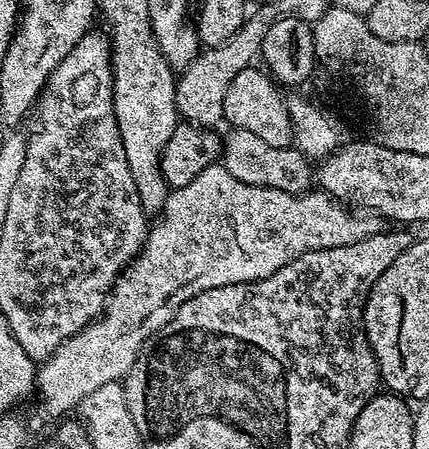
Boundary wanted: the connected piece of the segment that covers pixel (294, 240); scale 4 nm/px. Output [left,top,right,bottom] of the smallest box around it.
[36,165,388,419]

